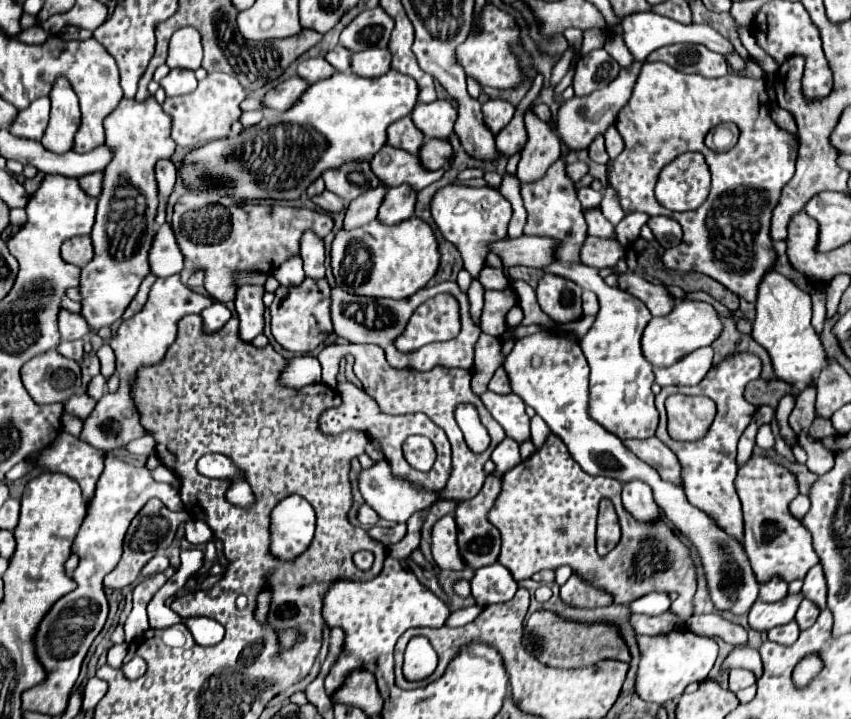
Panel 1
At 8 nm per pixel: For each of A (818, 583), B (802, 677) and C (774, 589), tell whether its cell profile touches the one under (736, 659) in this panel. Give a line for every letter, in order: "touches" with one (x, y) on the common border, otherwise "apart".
A: apart
B: apart
C: apart

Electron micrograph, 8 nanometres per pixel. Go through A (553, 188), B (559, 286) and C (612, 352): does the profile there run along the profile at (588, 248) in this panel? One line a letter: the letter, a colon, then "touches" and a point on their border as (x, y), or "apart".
A: touches (582, 246)
B: apart
C: touches (589, 265)

